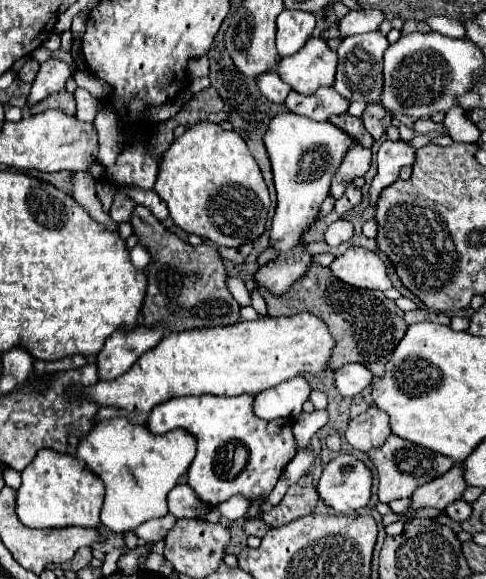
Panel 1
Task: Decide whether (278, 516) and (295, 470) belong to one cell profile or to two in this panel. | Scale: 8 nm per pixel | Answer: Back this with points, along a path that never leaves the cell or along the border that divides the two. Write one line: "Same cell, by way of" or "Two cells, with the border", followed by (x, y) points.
Two cells, with the border (274, 506), (281, 502), (285, 493), (303, 475), (309, 473)

